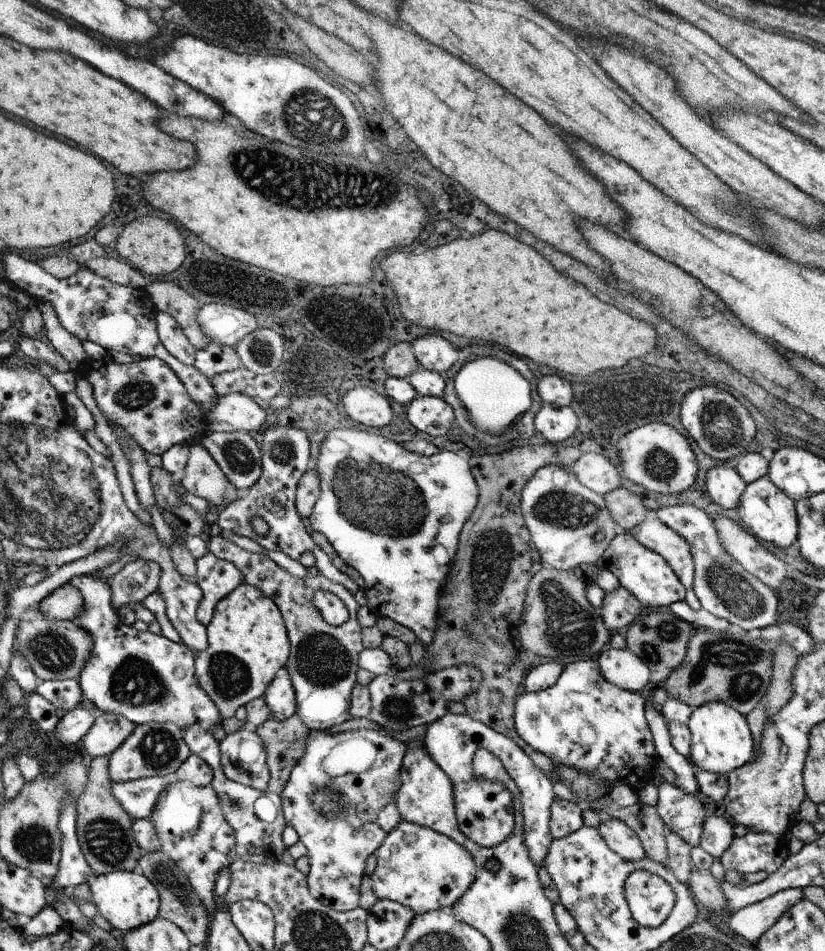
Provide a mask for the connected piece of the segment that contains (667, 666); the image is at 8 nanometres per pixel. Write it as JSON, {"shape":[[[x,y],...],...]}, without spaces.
{"shape":[[[654,609],[640,614],[637,620],[623,632],[629,652],[638,656],[650,672],[650,681],[662,686],[668,676],[680,666],[686,656],[690,637],[695,626],[680,619],[669,609]]]}

